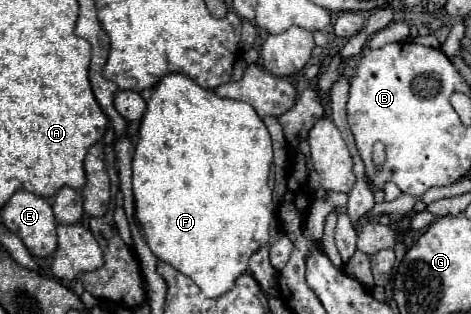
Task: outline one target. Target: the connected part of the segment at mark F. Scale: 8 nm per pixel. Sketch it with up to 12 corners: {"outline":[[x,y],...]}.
{"outline":[[167,74],[132,159],[157,260],[207,298],[269,242],[257,112]]}

